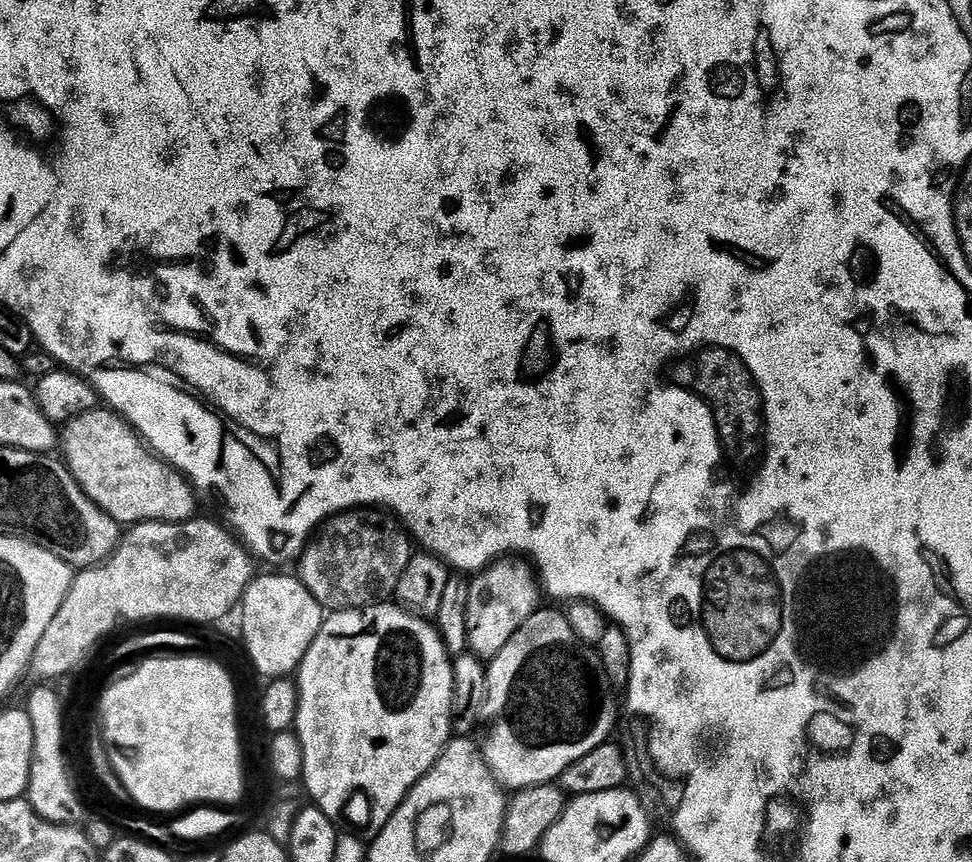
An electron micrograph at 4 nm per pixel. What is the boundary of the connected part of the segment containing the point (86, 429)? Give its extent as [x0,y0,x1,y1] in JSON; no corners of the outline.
[62,406,197,526]

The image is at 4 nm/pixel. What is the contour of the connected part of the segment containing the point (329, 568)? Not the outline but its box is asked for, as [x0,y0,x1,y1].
[298,511,414,609]

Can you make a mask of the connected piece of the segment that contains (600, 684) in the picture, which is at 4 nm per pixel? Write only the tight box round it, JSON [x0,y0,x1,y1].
[482,610,616,790]

